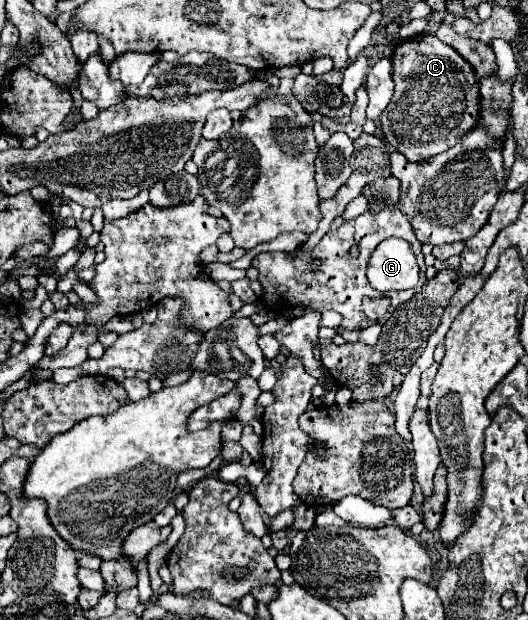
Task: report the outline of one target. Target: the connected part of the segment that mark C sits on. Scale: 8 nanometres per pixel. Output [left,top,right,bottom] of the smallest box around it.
[381,32,481,162]

